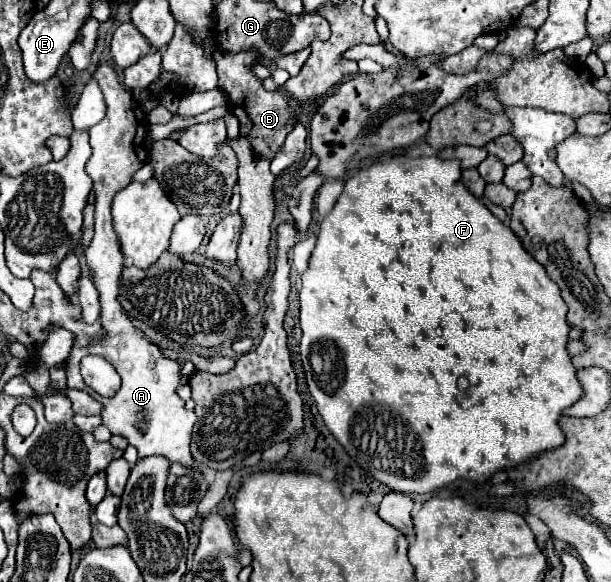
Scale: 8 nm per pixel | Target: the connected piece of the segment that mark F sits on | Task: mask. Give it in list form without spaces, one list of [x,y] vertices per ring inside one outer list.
[[[393,156],[391,160],[383,160],[367,170],[361,170],[357,180],[347,180],[337,204],[321,222],[317,246],[313,250],[309,268],[303,274],[299,302],[303,330],[301,360],[317,410],[327,430],[345,448],[345,452],[373,480],[385,484],[389,490],[403,494],[425,494],[459,478],[483,484],[495,472],[517,468],[519,464],[525,464],[547,450],[563,446],[565,434],[559,426],[559,418],[563,410],[573,406],[583,394],[577,380],[577,370],[567,352],[571,332],[565,318],[567,304],[559,296],[557,284],[551,282],[543,266],[523,250],[513,230],[497,220],[481,200],[465,190],[457,160],[441,160],[437,156]]]

